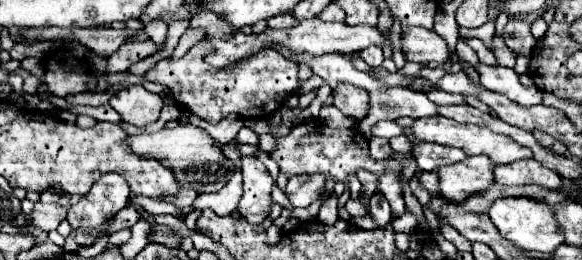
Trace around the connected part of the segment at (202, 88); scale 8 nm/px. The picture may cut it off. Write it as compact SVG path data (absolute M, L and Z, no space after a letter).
M198 42L182 58L164 58L154 64L146 72L146 80L168 86L180 108L190 110L210 124L218 124L228 114L236 114L242 120L270 118L274 110L278 110L286 100L286 94L294 94L298 90L298 64L286 60L276 50L264 48L258 54L238 60L236 64L230 64L226 68L210 66L204 60L204 56L210 52L212 44Z

